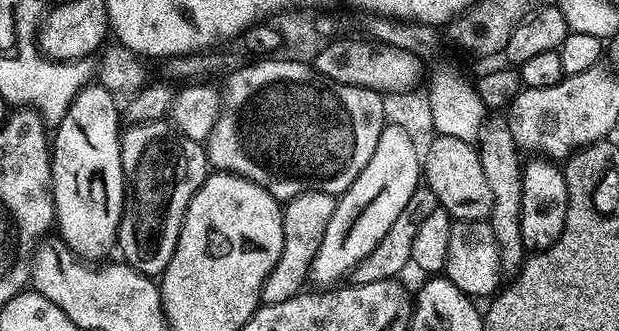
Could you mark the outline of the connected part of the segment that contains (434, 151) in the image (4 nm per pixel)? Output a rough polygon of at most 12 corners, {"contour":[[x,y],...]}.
{"contour":[[436,135],[422,179],[453,220],[487,220],[480,152]]}

